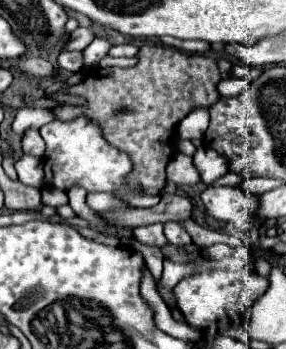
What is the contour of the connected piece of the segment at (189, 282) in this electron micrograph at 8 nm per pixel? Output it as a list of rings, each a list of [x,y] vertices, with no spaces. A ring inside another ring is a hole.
[[[212,270],[212,272],[202,272],[198,276],[190,276],[190,278],[184,278],[176,288],[174,288],[174,294],[176,294],[176,302],[178,302],[178,308],[182,310],[186,322],[190,326],[196,326],[200,330],[204,330],[206,326],[218,322],[218,318],[226,312],[226,306],[230,302],[232,296],[236,296],[236,304],[240,302],[240,292],[248,292],[252,294],[252,302],[262,296],[268,288],[268,278],[260,278],[256,272],[248,270],[244,274],[232,274],[232,272],[224,272],[224,270]]]

